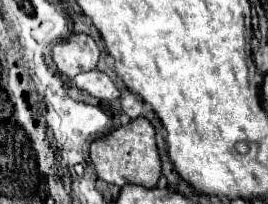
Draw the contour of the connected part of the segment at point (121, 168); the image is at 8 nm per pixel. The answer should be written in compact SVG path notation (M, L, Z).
M135 118L129 124L119 126L113 132L93 140L89 146L89 158L97 170L97 176L119 188L129 182L145 188L155 188L161 176L161 160L155 144L155 128L147 118Z

